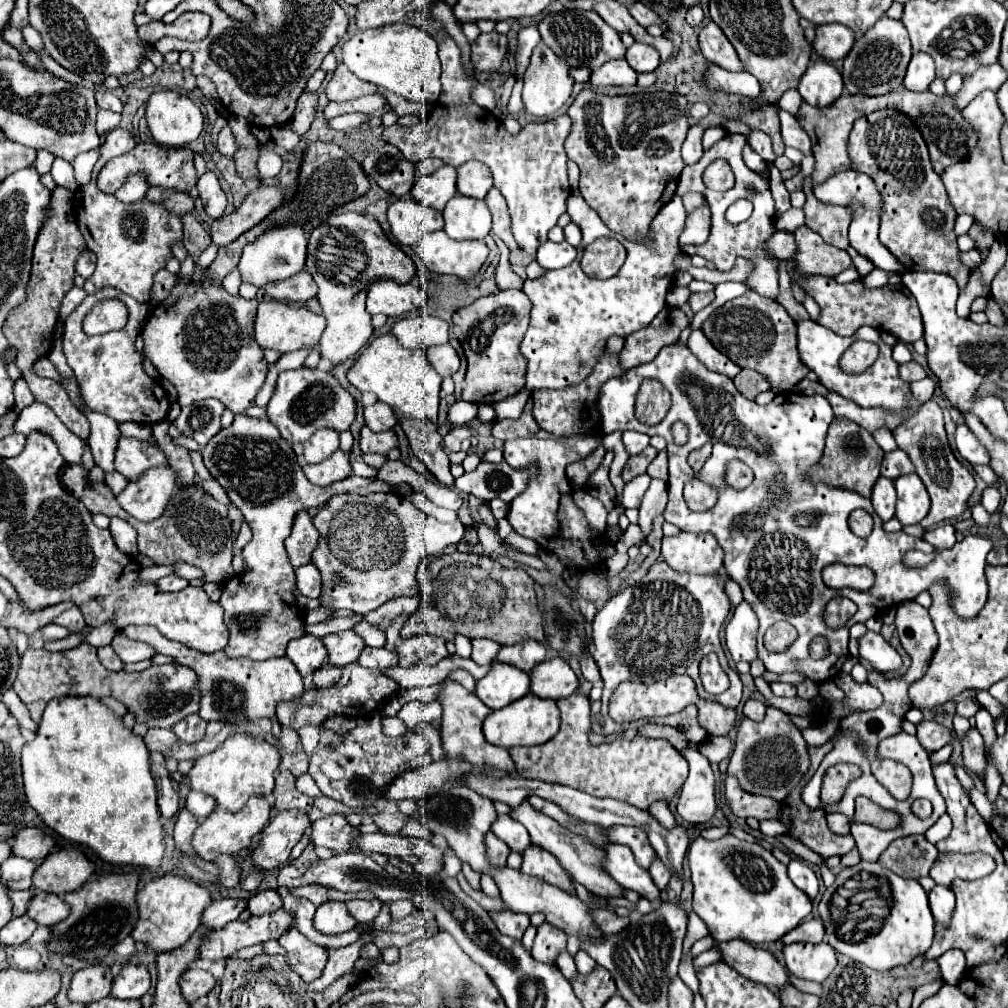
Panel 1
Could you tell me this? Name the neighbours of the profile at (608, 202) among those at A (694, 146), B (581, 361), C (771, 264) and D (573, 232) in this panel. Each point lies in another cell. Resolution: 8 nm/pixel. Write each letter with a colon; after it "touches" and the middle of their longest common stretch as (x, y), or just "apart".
A: touches (682, 144)
B: touches (620, 232)
C: touches (680, 173)
D: apart

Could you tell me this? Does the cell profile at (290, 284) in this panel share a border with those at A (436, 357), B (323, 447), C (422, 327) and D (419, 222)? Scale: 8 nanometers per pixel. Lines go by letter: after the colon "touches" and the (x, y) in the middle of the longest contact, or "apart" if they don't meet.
A: apart
B: apart
C: apart
D: apart

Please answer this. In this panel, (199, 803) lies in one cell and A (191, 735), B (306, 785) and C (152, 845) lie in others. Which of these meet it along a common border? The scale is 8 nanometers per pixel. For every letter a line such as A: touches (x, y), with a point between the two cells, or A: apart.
A: apart
B: apart
C: apart

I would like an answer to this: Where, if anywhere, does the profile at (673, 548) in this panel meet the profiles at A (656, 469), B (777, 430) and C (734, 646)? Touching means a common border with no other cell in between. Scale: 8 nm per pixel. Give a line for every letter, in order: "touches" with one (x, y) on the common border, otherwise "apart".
A: apart
B: touches (715, 540)
C: apart

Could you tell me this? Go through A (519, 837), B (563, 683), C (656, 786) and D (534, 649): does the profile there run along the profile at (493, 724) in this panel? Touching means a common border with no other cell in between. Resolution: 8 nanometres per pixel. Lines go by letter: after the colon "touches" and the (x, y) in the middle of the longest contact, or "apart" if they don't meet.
A: apart
B: touches (542, 697)
C: touches (551, 737)
D: apart

